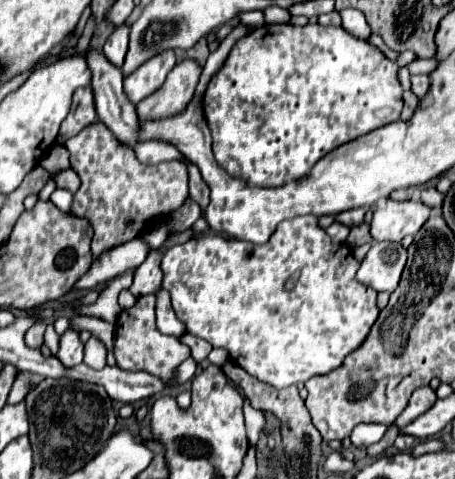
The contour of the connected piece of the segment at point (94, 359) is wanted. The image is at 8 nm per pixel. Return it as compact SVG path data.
M90 337L84 345L84 363L92 369L104 369L106 367L106 347L100 339Z

